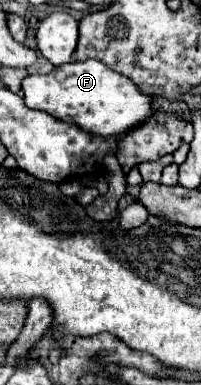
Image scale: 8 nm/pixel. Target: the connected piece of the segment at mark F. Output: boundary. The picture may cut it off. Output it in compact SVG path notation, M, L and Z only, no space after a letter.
M96 59L74 61L54 67L50 73L28 75L22 81L24 101L30 109L40 109L52 117L68 123L76 123L94 135L110 137L124 135L134 125L142 123L152 111L152 97L146 97L132 79L120 75Z

